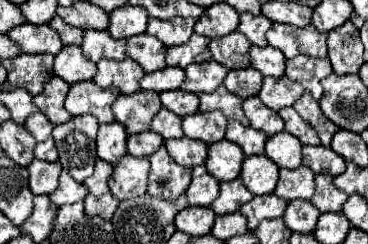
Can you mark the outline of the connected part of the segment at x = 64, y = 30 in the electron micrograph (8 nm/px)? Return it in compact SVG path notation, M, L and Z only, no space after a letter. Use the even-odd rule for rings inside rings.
M54 16L50 22L48 22L48 26L52 26L58 34L60 34L60 40L64 42L64 44L78 44L80 46L80 42L82 42L82 28L76 28L76 26L68 26L60 16Z

